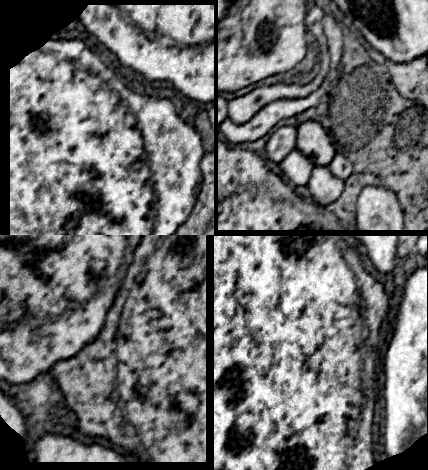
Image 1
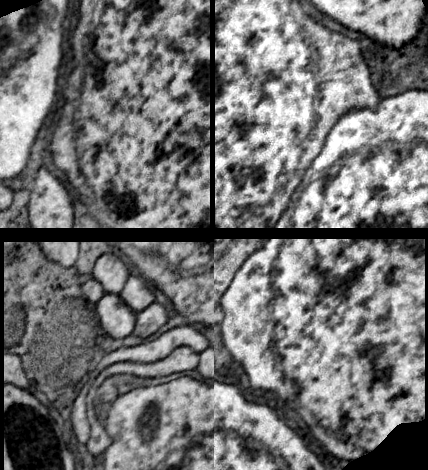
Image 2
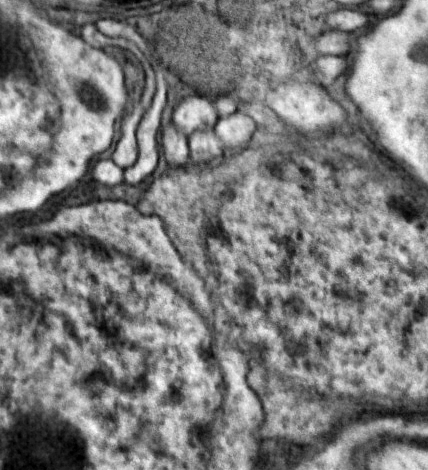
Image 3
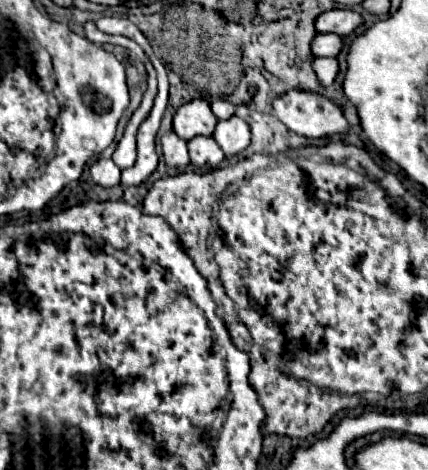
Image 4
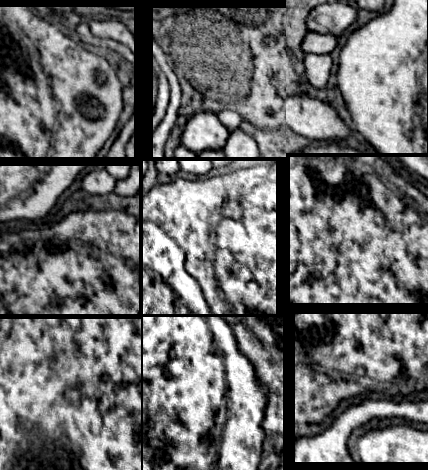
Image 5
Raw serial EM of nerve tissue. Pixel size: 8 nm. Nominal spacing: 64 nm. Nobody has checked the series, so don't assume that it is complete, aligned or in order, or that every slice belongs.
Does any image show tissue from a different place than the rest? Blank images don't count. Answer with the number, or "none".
none

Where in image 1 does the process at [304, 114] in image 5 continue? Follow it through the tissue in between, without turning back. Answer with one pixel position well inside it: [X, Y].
[379, 217]

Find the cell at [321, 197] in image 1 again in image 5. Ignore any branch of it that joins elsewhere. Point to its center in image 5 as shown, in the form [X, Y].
[242, 148]

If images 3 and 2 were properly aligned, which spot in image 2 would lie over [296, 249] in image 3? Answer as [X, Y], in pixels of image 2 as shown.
[185, 148]

